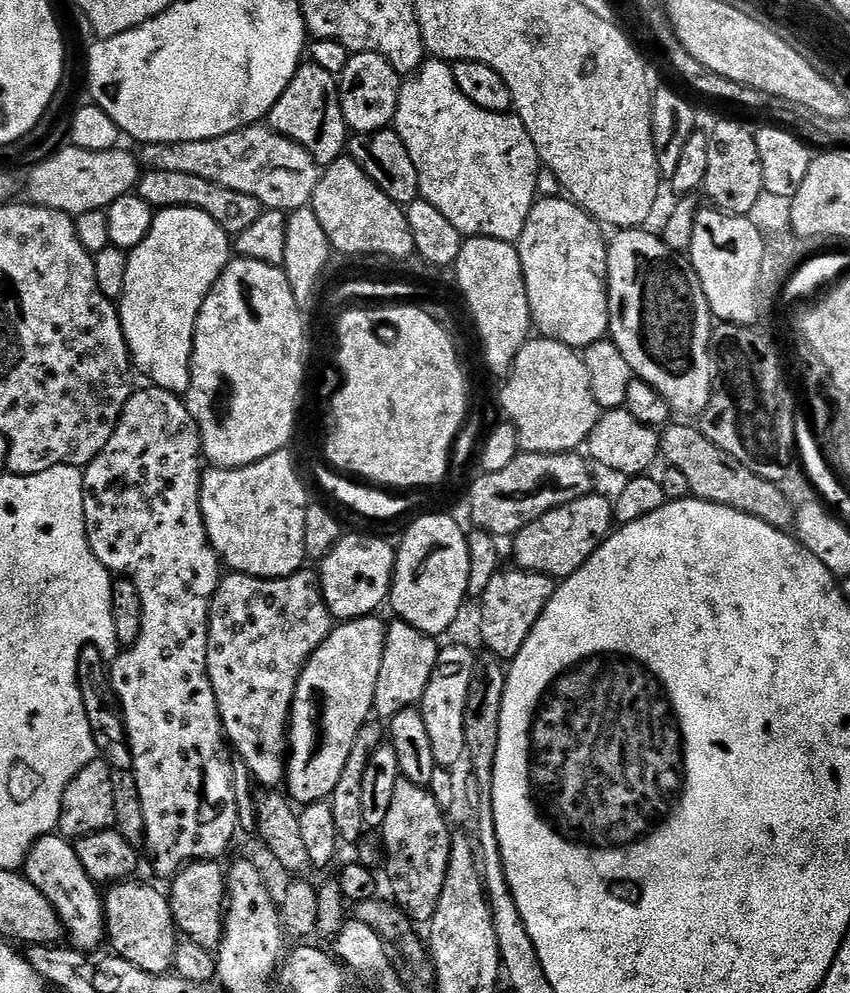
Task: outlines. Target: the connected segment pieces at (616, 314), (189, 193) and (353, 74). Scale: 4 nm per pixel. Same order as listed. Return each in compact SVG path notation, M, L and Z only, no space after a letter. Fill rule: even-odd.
M626 228L615 233L616 236L607 241L608 245L608 336L612 339L615 344L618 346L618 350L622 350L622 355L626 358L626 362L630 362L630 370L632 371L633 377L635 379L641 380L642 382L646 382L650 386L654 386L654 390L658 390L658 394L662 394L666 398L666 402L670 405L673 410L673 413L677 417L680 418L699 418L704 415L706 409L708 409L708 403L710 402L710 398L712 397L712 386L716 382L716 366L714 363L714 349L712 346L712 330L714 327L714 317L712 311L710 310L710 306L706 302L706 294L702 290L702 282L700 281L700 275L696 273L694 270L694 266L692 265L691 259L687 255L677 254L670 250L670 246L666 246L663 242L663 239L659 235L656 236L652 232L644 232L648 230L641 230L640 228Z
M167 170L145 171L140 177L138 194L153 210L162 208L202 210L210 214L210 218L214 218L214 222L218 222L218 226L222 226L222 230L232 238L240 236L242 230L258 222L258 218L266 210L264 205L258 202L258 198L250 198L250 194L238 194L234 190L226 190L226 186L206 182L206 178L198 178L195 174L182 174L182 172Z
M373 52L349 55L348 65L338 83L342 114L353 133L380 132L395 121L402 77L387 58Z

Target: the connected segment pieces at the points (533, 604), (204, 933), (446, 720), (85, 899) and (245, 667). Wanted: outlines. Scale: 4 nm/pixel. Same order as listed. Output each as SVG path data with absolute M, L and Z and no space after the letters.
M515 566L505 567L490 578L490 586L478 598L480 604L480 640L487 651L501 662L510 662L526 646L538 618L556 593L557 581L543 572L526 572Z
M194 860L171 877L170 903L181 937L198 942L203 948L219 949L224 935L224 914L228 899L228 877L223 863L215 860Z
M452 644L449 648L447 646L441 647L440 657L434 666L434 674L430 674L430 686L426 686L426 694L418 705L422 718L426 721L426 730L430 733L434 758L441 768L455 769L455 764L460 759L463 761L468 751L466 746L466 704L474 682L477 659L477 653L472 653L464 644Z
M59 834L42 837L30 850L22 872L29 882L42 890L42 894L46 894L46 898L64 921L67 939L72 939L69 940L71 947L91 953L96 950L92 948L105 943L104 902L98 885L86 874L73 841Z
M301 570L292 576L278 578L277 580L263 580L257 576L247 576L241 572L232 572L225 575L220 581L216 597L212 600L212 618L208 625L208 673L210 682L214 686L214 694L220 711L220 721L224 727L224 735L227 743L234 749L235 755L243 762L251 772L251 779L257 785L265 784L268 790L276 790L286 780L286 757L288 754L288 729L292 719L292 703L296 694L296 687L300 681L302 670L308 664L308 659L322 646L322 642L332 633L334 617L324 600L324 592L320 588L320 582L315 571Z

